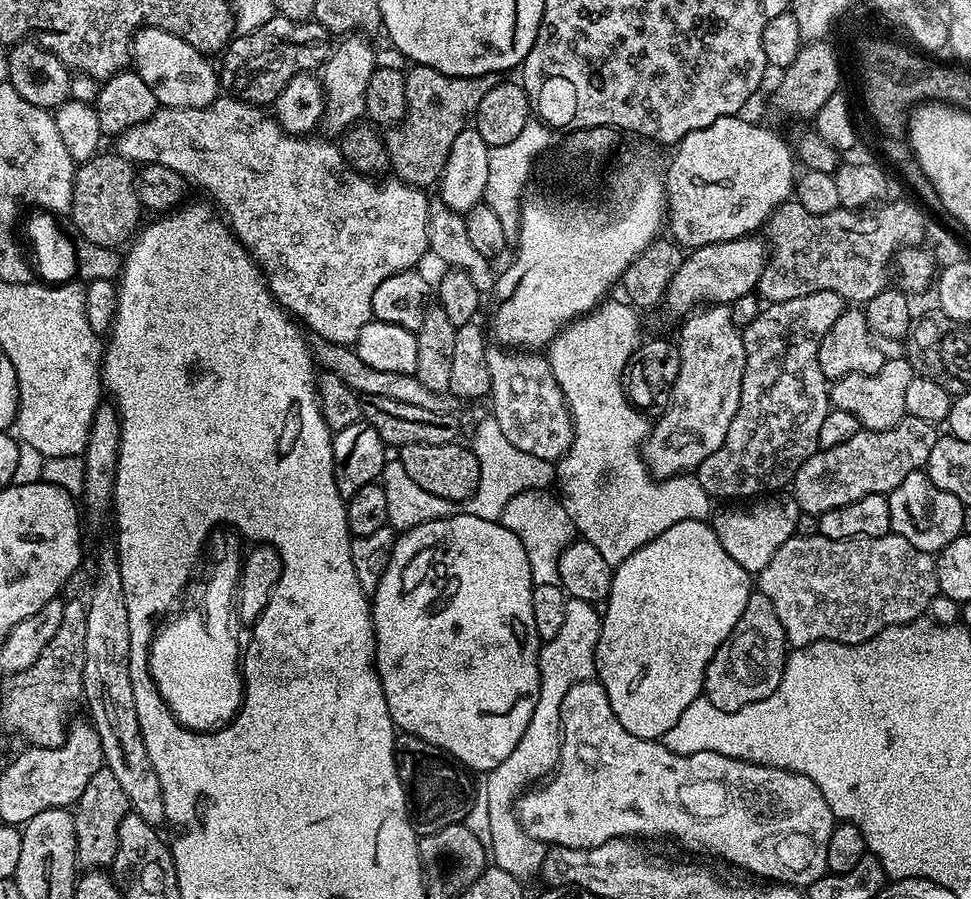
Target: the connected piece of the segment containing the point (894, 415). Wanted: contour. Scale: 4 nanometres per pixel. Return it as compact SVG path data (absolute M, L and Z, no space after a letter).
M906 358L885 359L882 370L874 374L846 374L831 385L831 407L846 410L846 414L854 414L861 429L869 432L890 430L890 426L897 424L906 414L906 386L910 386L913 375L913 366Z

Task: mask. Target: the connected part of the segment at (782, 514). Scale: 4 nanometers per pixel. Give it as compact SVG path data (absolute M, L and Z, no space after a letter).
M765 494L725 508L728 508L725 512L715 513L716 520L714 516L718 542L722 542L722 550L726 550L726 554L730 554L730 558L750 574L759 574L766 562L778 554L778 546L796 535L801 513L798 502L790 494Z

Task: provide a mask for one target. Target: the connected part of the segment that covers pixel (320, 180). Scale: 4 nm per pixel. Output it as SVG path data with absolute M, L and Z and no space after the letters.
M224 94L213 101L212 104L200 109L169 108L161 107L146 122L138 126L130 126L130 130L121 132L114 140L114 151L116 155L131 160L137 166L145 164L161 164L170 170L174 170L185 181L197 184L205 188L211 199L218 205L226 215L227 223L236 234L236 239L247 248L253 260L260 266L264 279L268 282L268 288L272 297L281 304L297 321L302 322L303 327L309 333L315 334L321 340L329 340L335 344L355 345L358 338L358 330L366 326L374 318L372 314L372 303L374 302L374 290L386 278L390 278L399 272L406 272L417 267L416 264L425 255L429 255L428 247L428 206L430 196L423 188L416 188L413 184L405 184L404 181L395 178L376 179L364 176L358 170L354 170L342 158L339 143L328 140L312 140L307 135L292 135L285 132L279 121L272 114L265 111L261 105L247 104L245 100L237 100L231 94Z

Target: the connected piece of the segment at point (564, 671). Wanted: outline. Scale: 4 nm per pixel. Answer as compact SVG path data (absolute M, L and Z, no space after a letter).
M584 601L566 608L562 630L558 630L554 638L543 641L540 649L538 706L534 706L534 715L526 726L526 734L518 738L518 746L514 746L513 752L503 762L498 762L498 766L494 766L483 777L482 804L484 800L484 812L488 815L486 831L493 837L490 846L491 863L521 882L528 882L531 876L539 877L546 846L526 834L520 819L516 817L516 806L520 797L537 782L543 781L560 760L562 698L570 694L570 686L596 676L596 647L601 619L597 605L590 602Z

